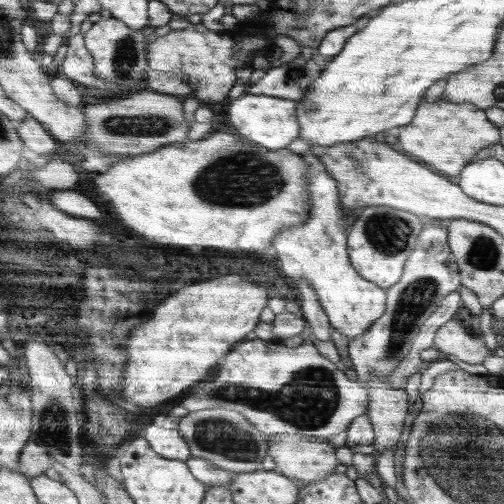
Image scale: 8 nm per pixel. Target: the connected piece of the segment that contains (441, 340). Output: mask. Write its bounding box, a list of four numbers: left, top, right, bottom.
[434,320,490,365]

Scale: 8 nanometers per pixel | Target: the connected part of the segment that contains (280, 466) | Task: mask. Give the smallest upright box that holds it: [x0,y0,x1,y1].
[268,435,336,485]

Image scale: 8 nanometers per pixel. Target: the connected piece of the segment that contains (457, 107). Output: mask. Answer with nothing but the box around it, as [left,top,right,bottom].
[396,102,503,178]

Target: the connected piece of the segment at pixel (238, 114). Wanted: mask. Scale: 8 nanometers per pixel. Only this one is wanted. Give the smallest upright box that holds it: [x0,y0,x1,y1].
[228,92,302,150]

